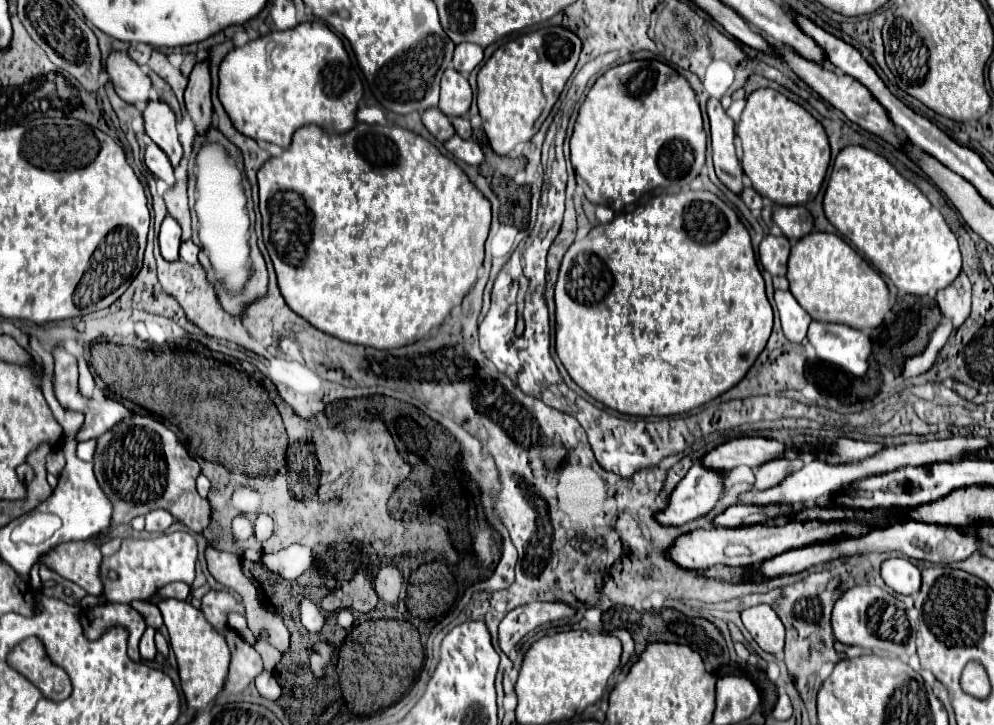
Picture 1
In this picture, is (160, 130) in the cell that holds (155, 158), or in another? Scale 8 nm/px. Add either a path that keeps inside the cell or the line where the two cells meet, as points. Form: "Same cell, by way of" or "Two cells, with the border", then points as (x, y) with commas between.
Two cells, with the border (148, 140), (154, 141), (166, 153), (166, 156), (168, 156), (170, 162), (173, 164), (174, 167)

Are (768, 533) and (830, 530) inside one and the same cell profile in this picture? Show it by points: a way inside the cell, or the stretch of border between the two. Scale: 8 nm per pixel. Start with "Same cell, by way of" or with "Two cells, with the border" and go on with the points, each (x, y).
Same cell, by way of (770, 532)

